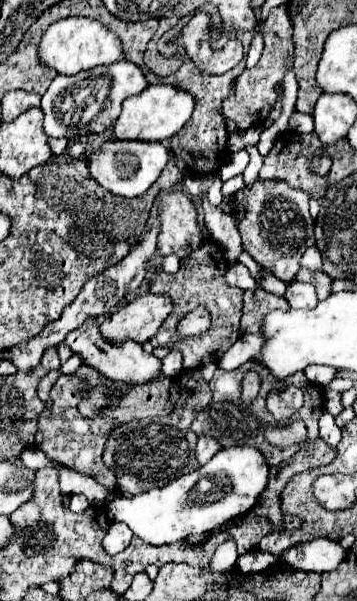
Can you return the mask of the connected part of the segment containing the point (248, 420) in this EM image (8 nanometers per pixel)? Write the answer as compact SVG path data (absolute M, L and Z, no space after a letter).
M245 363L235 371L221 371L217 369L213 379L209 381L209 387L213 391L213 399L211 403L197 413L195 421L193 421L193 431L197 435L213 435L223 447L233 447L233 445L249 445L259 449L265 457L269 465L279 465L283 461L287 461L291 455L295 455L295 451L299 451L299 447L273 447L269 441L265 441L265 427L267 425L275 425L275 417L267 411L265 401L267 401L267 387L261 387L257 399L253 399L253 403L243 403L241 399L241 381L245 377L245 373L249 369L253 369L255 365Z

